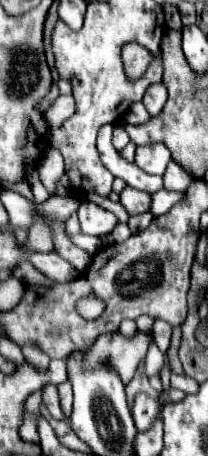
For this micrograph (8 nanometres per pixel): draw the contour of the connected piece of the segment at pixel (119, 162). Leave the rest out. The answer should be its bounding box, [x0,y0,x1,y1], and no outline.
[98,124,162,194]

